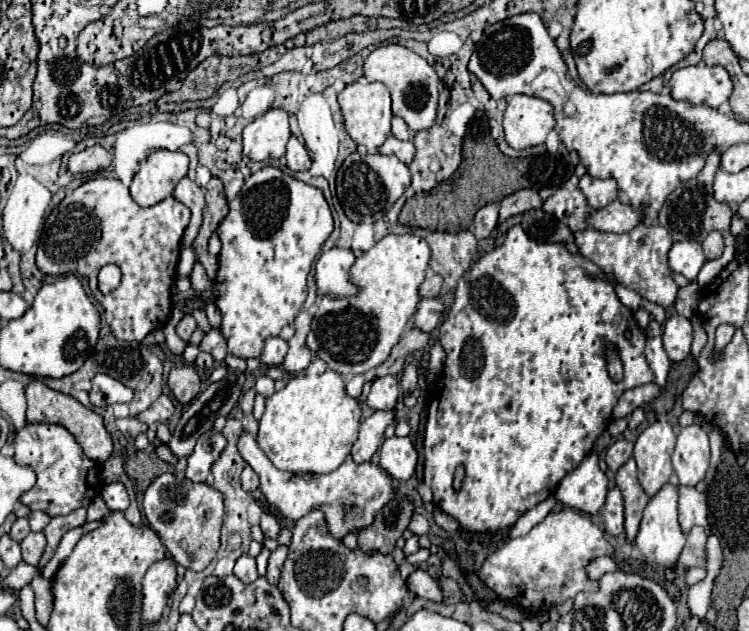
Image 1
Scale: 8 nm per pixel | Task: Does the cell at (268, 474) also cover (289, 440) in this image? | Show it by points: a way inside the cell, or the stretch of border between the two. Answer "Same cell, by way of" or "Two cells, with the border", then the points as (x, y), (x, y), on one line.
Two cells, with the border (256, 437), (259, 448), (263, 450), (265, 456), (279, 470), (296, 473), (328, 474), (339, 468), (350, 457)

